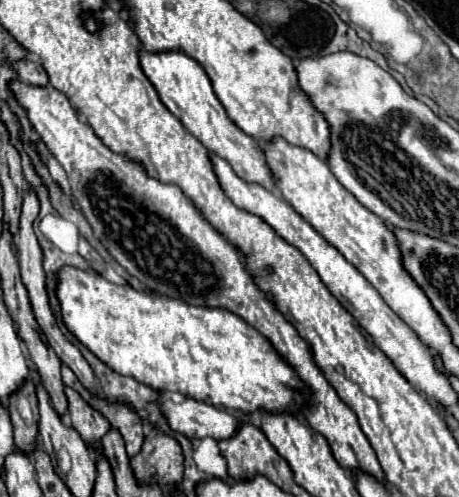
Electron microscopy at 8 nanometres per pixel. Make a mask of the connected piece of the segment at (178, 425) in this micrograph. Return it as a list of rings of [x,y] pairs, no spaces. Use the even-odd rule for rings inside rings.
[[[186,397],[184,403],[176,405],[168,399],[162,401],[162,411],[170,423],[170,427],[188,439],[230,439],[236,435],[240,427],[240,419],[236,415],[226,413],[224,409],[206,405],[202,401]]]

